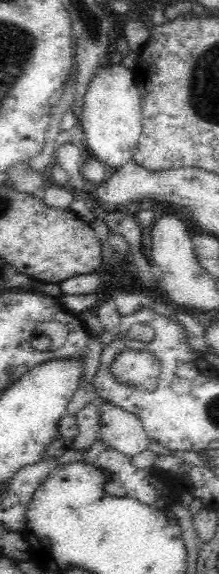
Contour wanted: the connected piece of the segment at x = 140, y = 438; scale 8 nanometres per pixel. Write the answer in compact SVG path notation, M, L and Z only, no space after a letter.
M98 401L100 410L100 439L117 452L133 457L150 445L139 417L107 401Z

